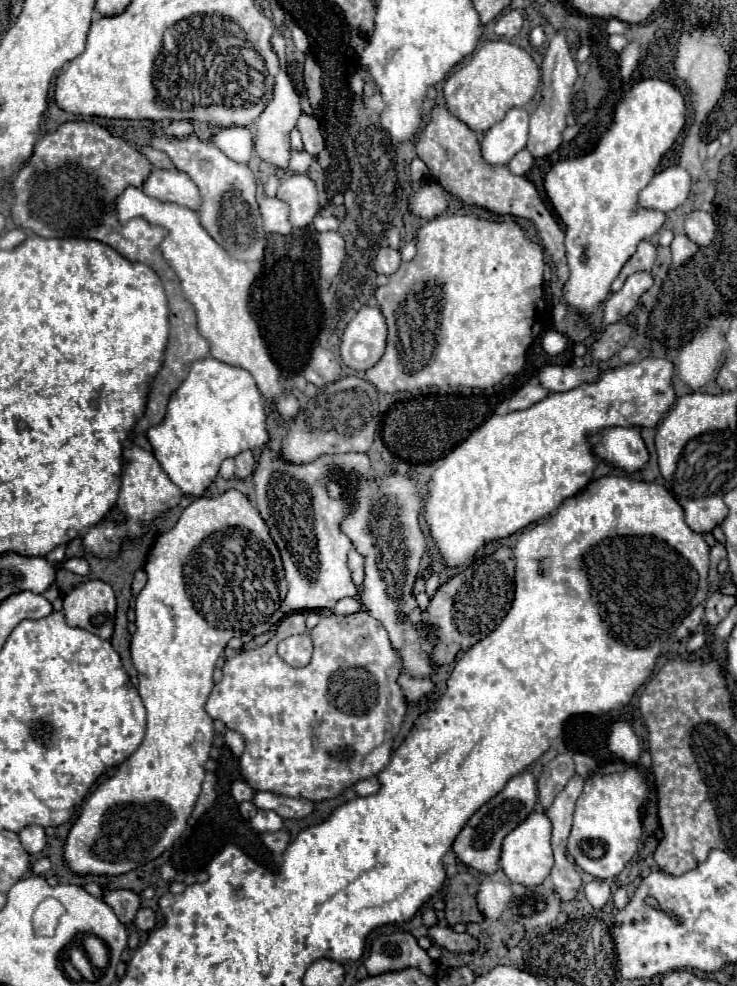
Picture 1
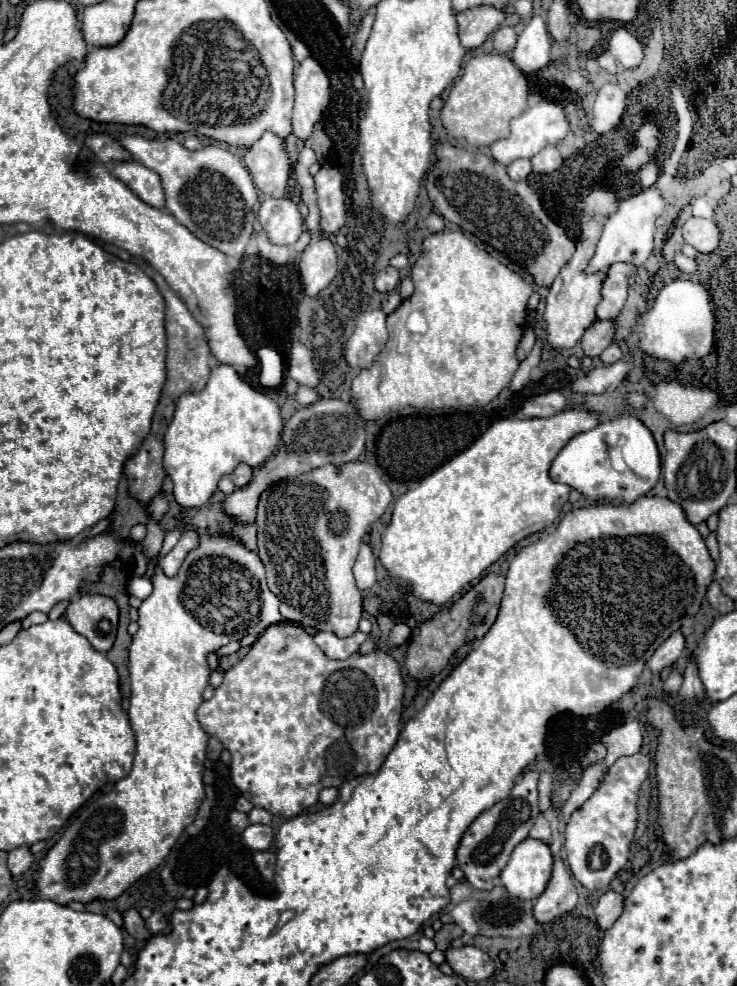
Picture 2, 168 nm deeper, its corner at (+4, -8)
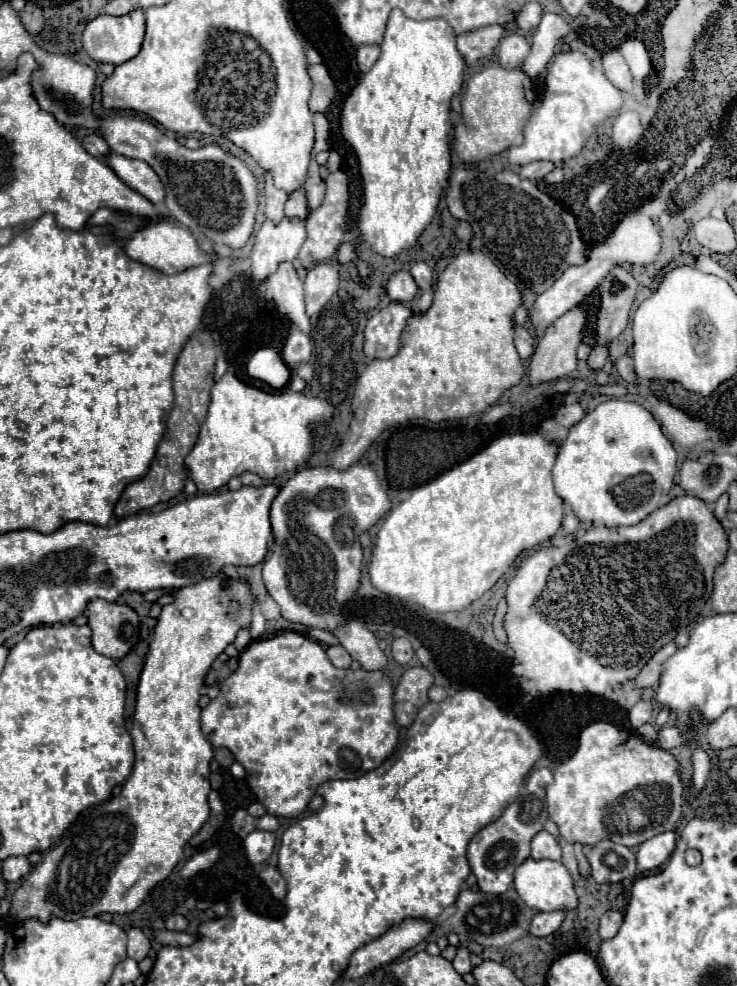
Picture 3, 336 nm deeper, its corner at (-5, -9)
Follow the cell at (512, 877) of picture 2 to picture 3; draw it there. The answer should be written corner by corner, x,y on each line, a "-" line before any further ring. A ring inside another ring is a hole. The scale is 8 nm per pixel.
527,859
519,869
515,871
515,889
521,897
521,901
535,909
535,911
573,911
577,907
577,893
573,889
571,875
559,861
531,861

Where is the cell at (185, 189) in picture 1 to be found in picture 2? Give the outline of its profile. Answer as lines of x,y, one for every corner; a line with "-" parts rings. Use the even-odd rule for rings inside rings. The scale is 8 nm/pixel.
138,160
120,162
112,174
122,180
140,200
154,208
164,208
164,188
162,180
154,170
148,170

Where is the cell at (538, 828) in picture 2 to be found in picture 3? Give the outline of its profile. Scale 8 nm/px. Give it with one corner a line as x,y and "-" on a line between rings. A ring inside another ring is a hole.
539,831
533,841
531,841
531,859
541,861
541,859
551,859
559,861
561,859
561,847
555,841
555,837
547,831

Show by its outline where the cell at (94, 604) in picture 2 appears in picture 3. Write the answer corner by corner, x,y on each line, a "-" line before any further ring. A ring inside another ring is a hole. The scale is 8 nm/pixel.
93,599
87,607
87,615
95,651
117,661
139,643
141,621
129,605

